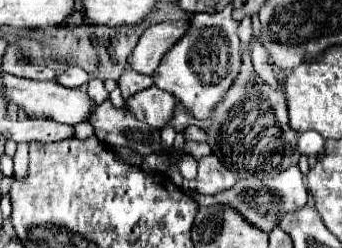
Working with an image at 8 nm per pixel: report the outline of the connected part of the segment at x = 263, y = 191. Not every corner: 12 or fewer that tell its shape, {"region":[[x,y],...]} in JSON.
{"region":[[300,169],[240,179],[214,203],[262,231],[308,203]]}

